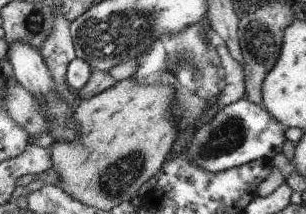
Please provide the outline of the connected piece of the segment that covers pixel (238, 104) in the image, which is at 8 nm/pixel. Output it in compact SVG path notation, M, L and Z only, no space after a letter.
M242 97L217 109L209 120L194 129L191 141L184 147L185 159L195 168L210 173L218 173L254 160L268 162L276 153L281 153L281 144L285 140L284 129L265 111L263 105L254 105Z

